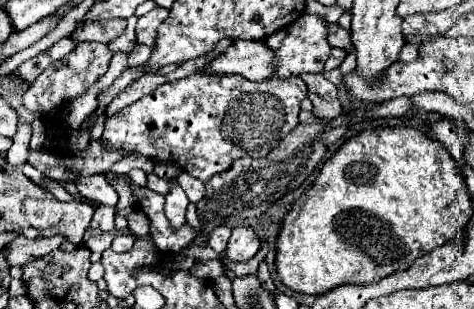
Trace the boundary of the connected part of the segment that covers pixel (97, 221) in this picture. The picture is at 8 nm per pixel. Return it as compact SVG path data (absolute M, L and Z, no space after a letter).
M97 206L95 214L93 214L93 220L91 220L91 228L93 230L101 230L101 232L111 232L115 228L113 216L115 216L115 208Z

